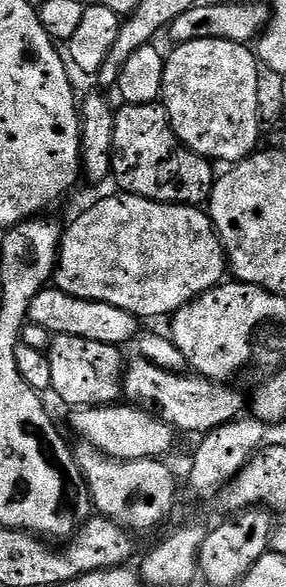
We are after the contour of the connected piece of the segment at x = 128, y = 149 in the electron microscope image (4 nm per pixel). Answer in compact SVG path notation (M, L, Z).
M162 103L153 105L120 104L115 111L113 127L113 155L111 156L111 177L118 188L125 193L132 193L145 199L164 201L167 205L202 206L211 196L211 187L217 180L212 162L206 157L197 155L177 139L171 126L167 109Z

